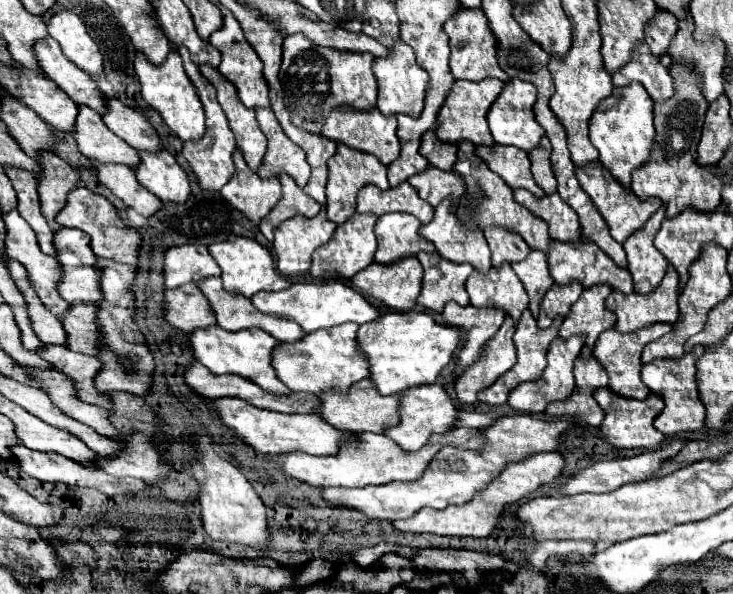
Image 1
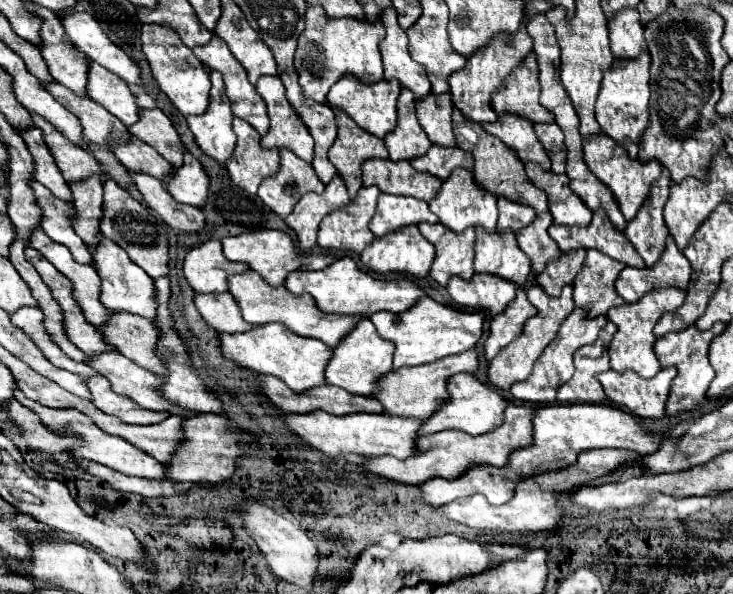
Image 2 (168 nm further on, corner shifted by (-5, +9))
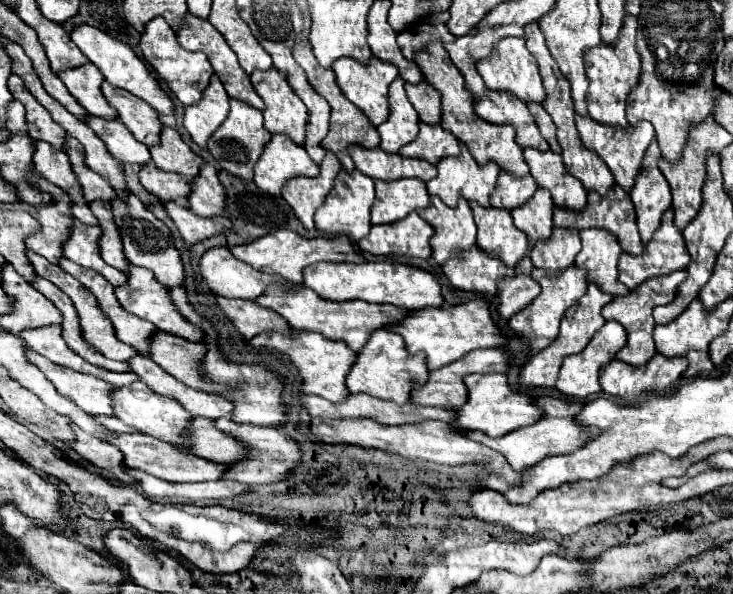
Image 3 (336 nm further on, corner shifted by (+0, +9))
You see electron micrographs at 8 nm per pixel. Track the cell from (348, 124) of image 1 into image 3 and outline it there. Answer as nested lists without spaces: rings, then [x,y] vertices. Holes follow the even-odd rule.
[[[338,58],[338,62],[334,62],[332,70],[336,74],[336,82],[338,82],[342,94],[364,112],[364,116],[372,122],[372,126],[380,126],[390,116],[388,86],[398,76],[398,70],[392,64],[382,64],[382,60],[372,58],[372,62],[368,66],[362,66],[358,62],[354,62],[352,58]]]

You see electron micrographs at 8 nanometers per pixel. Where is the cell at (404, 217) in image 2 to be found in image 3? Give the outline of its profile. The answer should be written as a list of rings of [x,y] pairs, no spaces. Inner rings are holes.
[[[418,178],[382,182],[376,180],[376,200],[372,206],[372,224],[392,224],[418,208],[430,206],[424,182]]]

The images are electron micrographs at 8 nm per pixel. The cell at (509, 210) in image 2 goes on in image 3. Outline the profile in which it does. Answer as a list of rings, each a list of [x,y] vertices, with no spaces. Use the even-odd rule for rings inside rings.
[[[500,172],[496,190],[490,198],[490,206],[502,208],[502,210],[514,210],[518,206],[524,206],[536,190],[538,186],[532,176],[520,180],[520,178],[510,178],[510,174],[506,172]]]

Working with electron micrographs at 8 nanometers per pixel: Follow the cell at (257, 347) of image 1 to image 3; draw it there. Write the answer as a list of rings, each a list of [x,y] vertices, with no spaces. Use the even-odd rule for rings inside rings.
[[[270,330],[270,332],[262,332],[256,338],[248,340],[248,344],[252,348],[270,348],[274,352],[288,356],[288,360],[300,372],[300,378],[302,378],[300,392],[302,394],[316,394],[316,396],[322,396],[330,402],[340,402],[348,396],[344,380],[346,380],[350,366],[356,360],[356,352],[350,350],[344,342],[334,342],[334,340],[322,338],[322,334],[306,332],[306,330],[296,332],[296,334],[280,334],[280,332]]]

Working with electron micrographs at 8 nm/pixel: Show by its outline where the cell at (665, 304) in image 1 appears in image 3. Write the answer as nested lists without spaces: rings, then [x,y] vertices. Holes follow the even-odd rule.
[[[672,208],[664,212],[662,216],[662,224],[660,228],[656,230],[654,238],[650,244],[644,246],[644,252],[642,256],[630,256],[630,254],[622,254],[620,256],[620,262],[618,262],[618,282],[622,282],[628,290],[636,290],[642,282],[650,280],[650,278],[656,278],[656,276],[666,276],[666,274],[672,274],[676,270],[684,270],[690,262],[690,256],[686,252],[686,246],[684,246],[684,238],[682,238],[682,232],[676,230],[674,226],[674,212]]]

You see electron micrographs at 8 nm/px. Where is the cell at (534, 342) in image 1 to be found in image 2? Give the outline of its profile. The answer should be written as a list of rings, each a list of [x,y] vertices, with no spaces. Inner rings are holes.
[[[533,284],[527,288],[527,296],[531,300],[531,304],[539,310],[537,316],[529,318],[523,326],[523,332],[519,338],[515,338],[507,348],[503,348],[497,358],[489,364],[489,382],[495,386],[495,388],[501,388],[501,390],[509,390],[509,386],[513,382],[519,382],[519,380],[525,380],[527,374],[531,374],[531,368],[535,364],[535,360],[543,354],[543,350],[547,348],[547,344],[551,342],[551,338],[555,338],[561,322],[573,312],[575,308],[575,302],[573,302],[573,286],[565,286],[561,296],[559,298],[553,298],[553,296],[547,296],[545,290],[539,286],[539,284]]]

